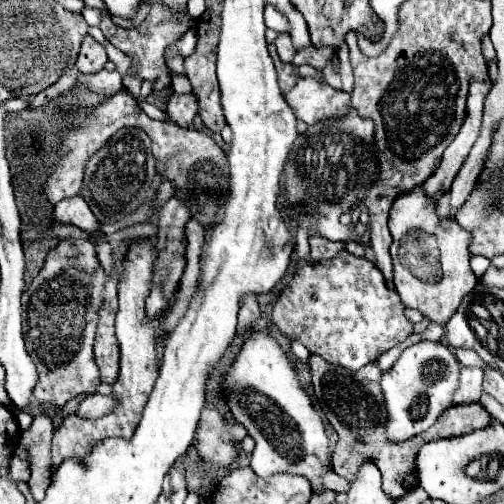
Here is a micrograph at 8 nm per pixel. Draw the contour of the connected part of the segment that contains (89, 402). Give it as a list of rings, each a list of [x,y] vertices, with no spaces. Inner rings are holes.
[[[94,393],[90,397],[86,397],[80,407],[78,407],[78,417],[84,417],[84,419],[98,419],[98,417],[104,417],[108,415],[110,411],[114,411],[116,407],[116,397],[114,395],[100,395],[100,393]]]

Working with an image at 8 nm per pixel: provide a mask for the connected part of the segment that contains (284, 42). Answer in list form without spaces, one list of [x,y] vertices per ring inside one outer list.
[[[278,35],[278,39],[276,39],[276,49],[278,49],[280,59],[286,61],[286,63],[290,63],[292,57],[296,55],[296,49],[294,49],[294,45],[292,45],[292,41],[290,41],[288,35]]]

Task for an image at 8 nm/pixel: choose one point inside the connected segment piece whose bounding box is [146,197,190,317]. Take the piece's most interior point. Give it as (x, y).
(172, 244)

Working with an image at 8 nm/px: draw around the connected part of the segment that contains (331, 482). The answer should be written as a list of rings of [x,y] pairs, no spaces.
[[[334,471],[326,473],[322,481],[324,481],[324,485],[326,485],[328,489],[332,489],[332,491],[336,491],[336,493],[346,493],[346,491],[350,489],[350,481],[344,479],[344,477],[340,477],[340,475],[334,475]]]

